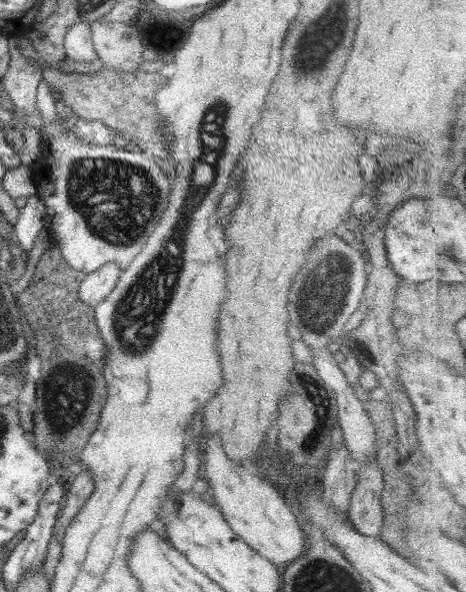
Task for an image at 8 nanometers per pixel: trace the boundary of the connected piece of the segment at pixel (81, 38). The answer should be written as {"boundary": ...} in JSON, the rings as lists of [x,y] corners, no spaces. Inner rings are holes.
{"boundary":[[[76,22],[76,24],[70,24],[63,42],[68,58],[76,62],[94,62],[98,59],[91,36],[90,23]]]}

